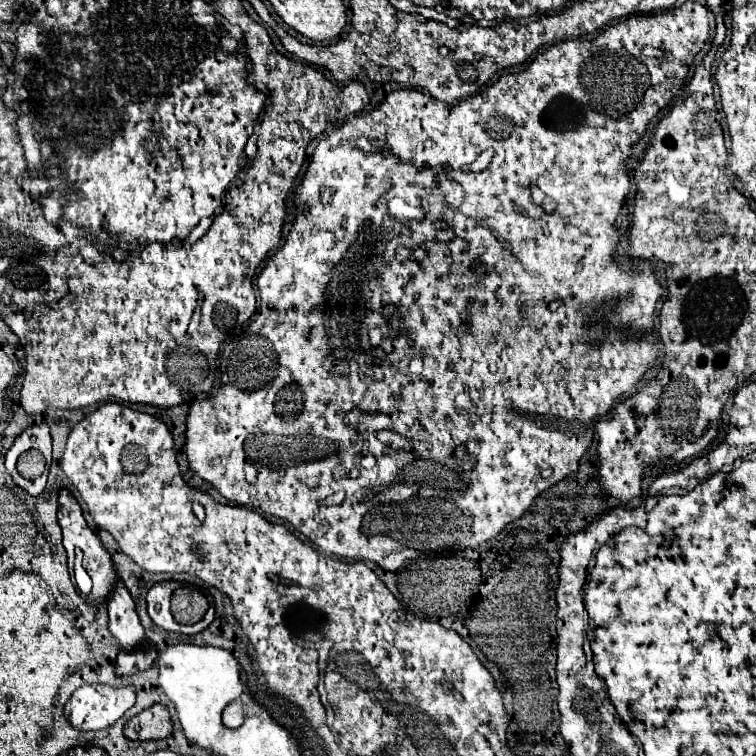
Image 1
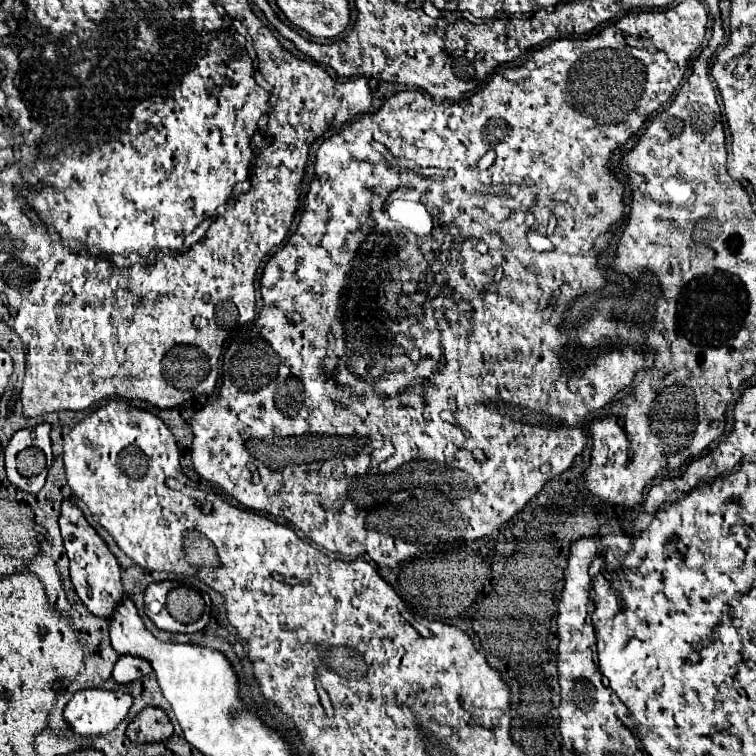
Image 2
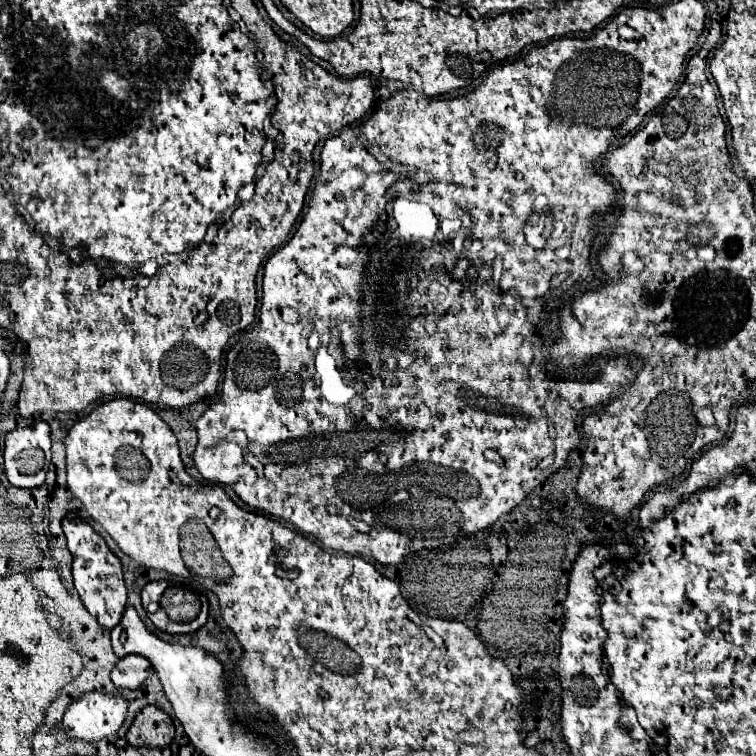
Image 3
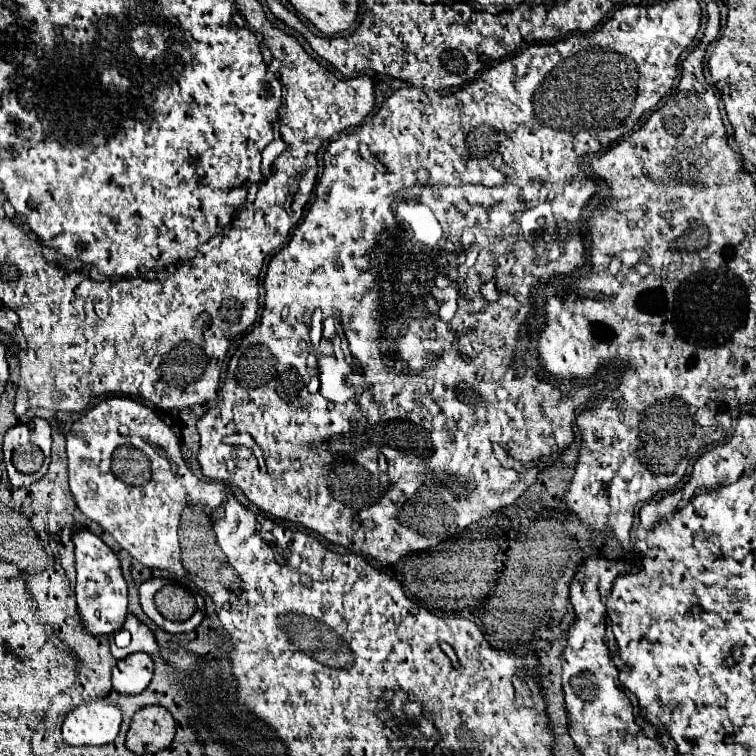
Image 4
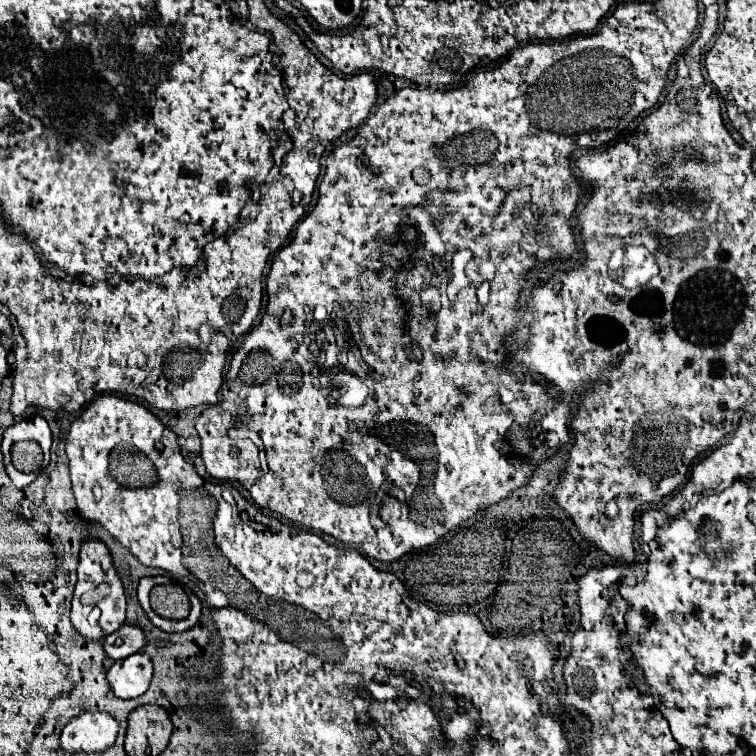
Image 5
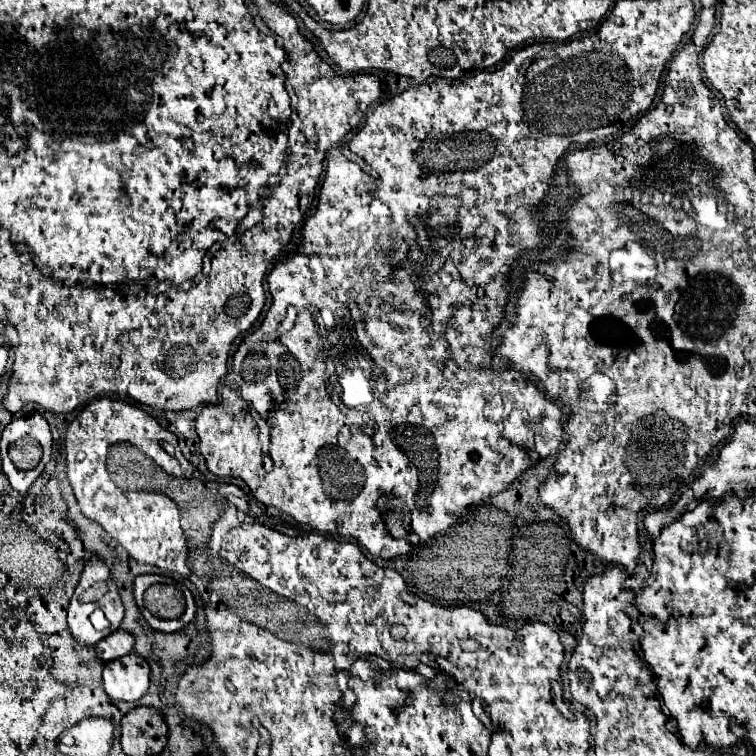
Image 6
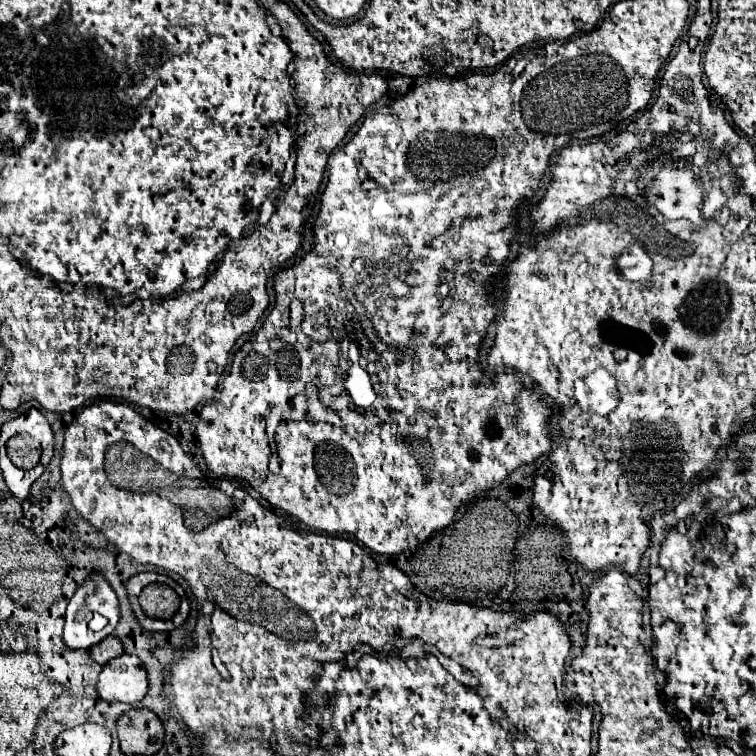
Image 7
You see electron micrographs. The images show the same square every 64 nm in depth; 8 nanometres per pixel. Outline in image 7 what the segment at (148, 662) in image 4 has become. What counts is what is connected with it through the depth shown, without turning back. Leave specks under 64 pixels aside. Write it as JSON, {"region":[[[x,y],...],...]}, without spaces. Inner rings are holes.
{"region":[[[122,654],[104,664],[98,678],[98,696],[106,702],[136,704],[146,696],[146,668],[136,656]]]}

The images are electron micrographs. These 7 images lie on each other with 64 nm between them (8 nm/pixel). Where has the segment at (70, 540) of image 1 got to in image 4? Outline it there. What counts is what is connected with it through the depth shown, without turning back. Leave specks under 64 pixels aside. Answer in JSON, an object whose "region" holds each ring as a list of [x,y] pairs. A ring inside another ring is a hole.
{"region":[[[78,530],[72,536],[72,540],[76,546],[76,574],[80,578],[76,580],[76,604],[78,604],[82,626],[92,636],[118,632],[128,616],[126,582],[120,572],[120,562],[116,554],[98,536],[86,530]]]}

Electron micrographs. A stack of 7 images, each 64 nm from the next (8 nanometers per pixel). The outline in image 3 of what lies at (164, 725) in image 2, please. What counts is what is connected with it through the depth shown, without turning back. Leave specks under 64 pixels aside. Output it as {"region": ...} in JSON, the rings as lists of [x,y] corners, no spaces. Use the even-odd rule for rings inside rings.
{"region":[[[148,706],[136,714],[126,738],[136,748],[164,748],[174,740],[174,722],[164,710]]]}

